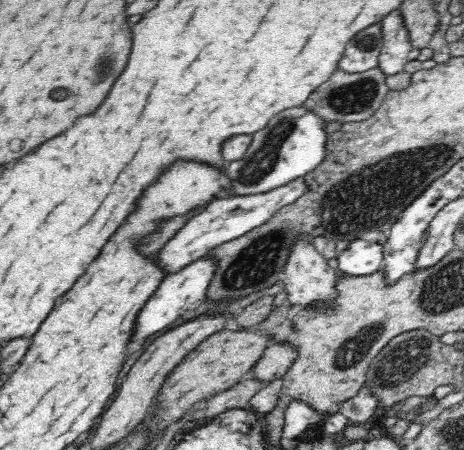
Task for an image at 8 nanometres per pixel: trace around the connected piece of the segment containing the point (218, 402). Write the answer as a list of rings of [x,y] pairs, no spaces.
[[[252,377],[238,381],[232,388],[218,392],[211,398],[205,409],[206,419],[216,416],[226,409],[242,408],[249,405],[250,400],[268,387],[268,381]]]

